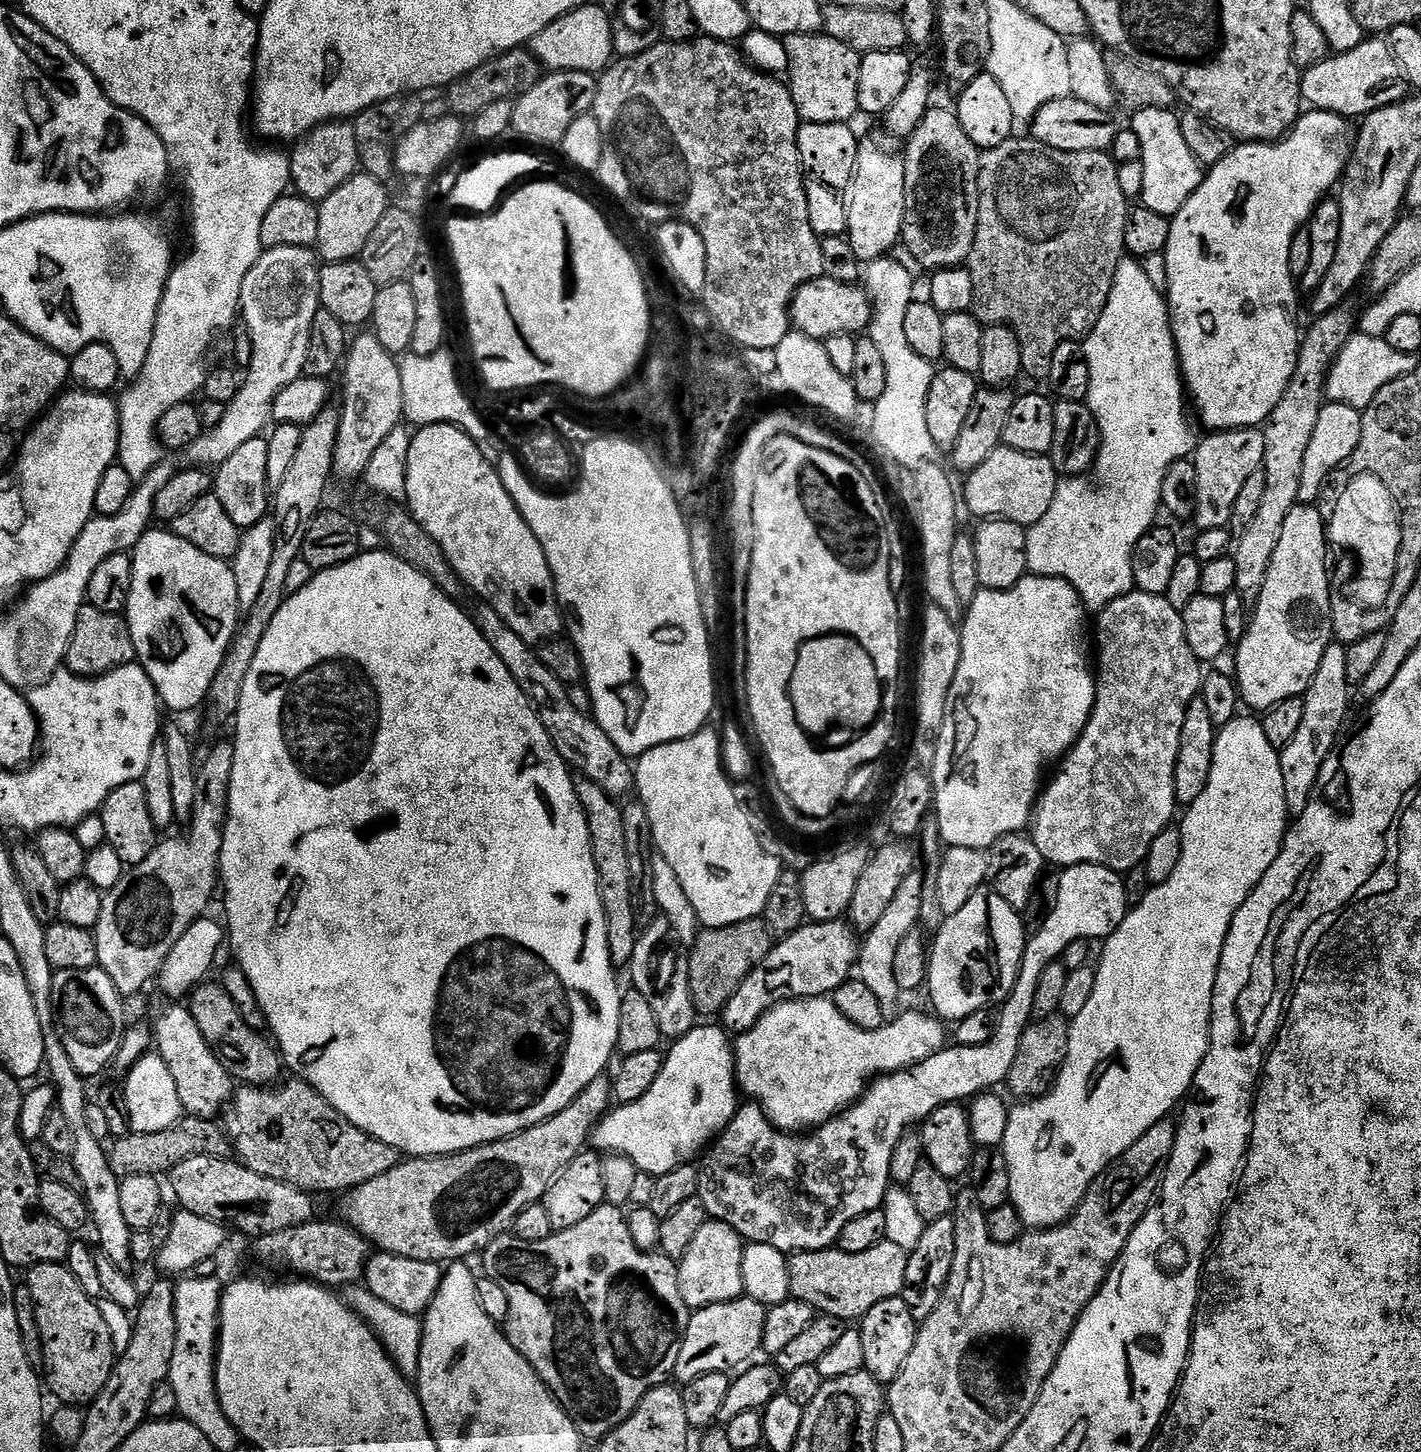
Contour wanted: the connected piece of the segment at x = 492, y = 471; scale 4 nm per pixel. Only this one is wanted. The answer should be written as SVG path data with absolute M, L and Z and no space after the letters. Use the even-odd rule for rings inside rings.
M426 424L417 427L411 438L410 450L406 454L404 500L407 510L438 542L453 570L468 588L475 595L477 592L484 599L481 601L493 608L514 634L533 646L557 639L565 631L566 616L556 596L552 571L538 538L534 538L534 530L526 526L518 506L514 506L510 494L506 494L497 465L484 457L483 447L476 439L456 424Z

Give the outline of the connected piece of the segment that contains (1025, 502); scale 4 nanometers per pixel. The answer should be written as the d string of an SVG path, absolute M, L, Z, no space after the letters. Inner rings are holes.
M1001 446L994 450L994 454L990 454L990 458L986 458L986 462L982 462L982 466L967 473L965 480L968 481L965 482L964 488L962 484L962 500L963 503L964 500L968 503L968 508L974 515L980 516L976 518L1009 520L1015 524L1031 526L1040 521L1046 510L1050 510L1050 502L1054 502L1056 493L1058 473L1047 455L1035 456Z

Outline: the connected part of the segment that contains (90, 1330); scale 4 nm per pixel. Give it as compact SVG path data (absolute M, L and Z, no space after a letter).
M63 1263L35 1264L27 1269L26 1282L38 1314L42 1334L44 1367L42 1380L64 1406L87 1406L106 1386L118 1355L110 1329L99 1312L97 1301L78 1286L78 1278Z

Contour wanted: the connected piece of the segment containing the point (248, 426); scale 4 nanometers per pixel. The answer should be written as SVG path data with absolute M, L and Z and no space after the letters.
M282 246L261 252L256 265L242 282L240 311L249 327L253 357L246 369L238 394L224 408L224 416L216 428L205 431L186 450L192 466L218 466L246 442L261 435L272 420L272 403L286 386L305 375L312 323L319 316L320 269L312 248Z

